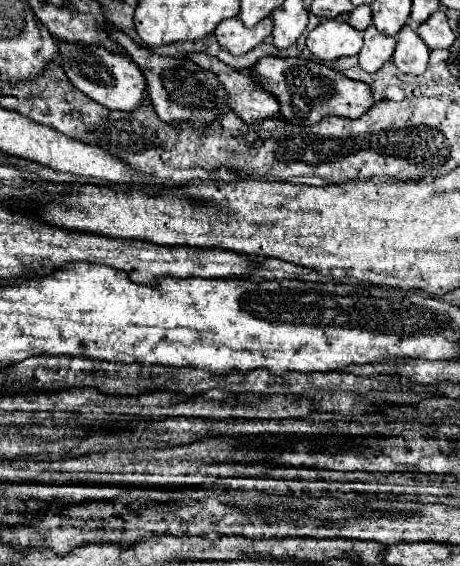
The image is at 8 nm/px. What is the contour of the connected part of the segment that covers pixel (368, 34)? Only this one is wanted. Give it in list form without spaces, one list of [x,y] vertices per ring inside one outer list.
[[[368,26],[364,30],[364,46],[358,54],[360,68],[366,72],[376,72],[382,68],[384,62],[388,62],[394,54],[396,38],[394,36],[382,36],[374,26]]]

